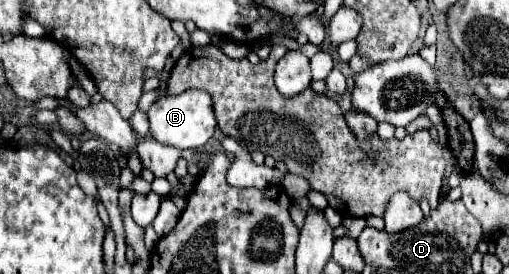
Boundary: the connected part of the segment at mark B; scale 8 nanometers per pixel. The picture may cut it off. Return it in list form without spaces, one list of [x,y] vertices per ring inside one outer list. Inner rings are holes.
[[[188,89],[180,95],[164,95],[152,103],[148,111],[150,133],[158,143],[172,145],[176,149],[202,149],[216,129],[216,119],[212,111],[212,99],[202,89]]]

